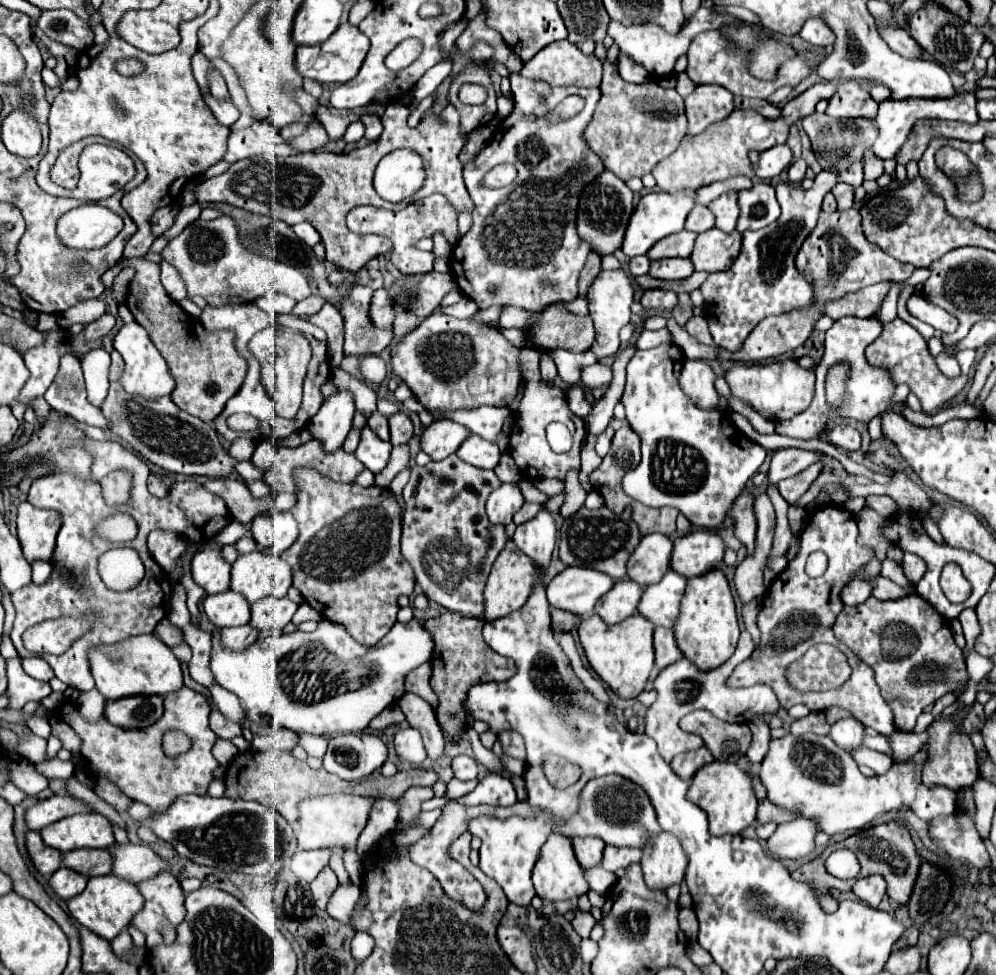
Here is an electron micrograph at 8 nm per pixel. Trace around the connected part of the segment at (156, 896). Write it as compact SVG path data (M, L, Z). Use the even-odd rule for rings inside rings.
M159 874L159 876L155 876L155 878L147 880L147 882L141 882L137 888L143 894L145 904L143 904L141 912L135 914L133 924L145 934L147 946L153 950L153 948L157 948L161 944L175 942L175 930L177 930L179 922L185 918L185 906L183 906L185 894L181 896L179 880L173 874Z

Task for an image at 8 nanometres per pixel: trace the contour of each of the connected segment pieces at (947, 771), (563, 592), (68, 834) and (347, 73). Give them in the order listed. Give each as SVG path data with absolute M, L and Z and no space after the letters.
M963 710L957 712L957 716L947 718L947 720L935 720L929 726L929 756L927 756L927 764L923 770L923 780L925 784L943 784L949 790L961 790L965 786L971 786L977 778L979 778L979 766L977 766L977 754L975 748L969 740L969 736L965 736L961 732L961 714Z
M567 566L547 586L547 600L555 608L569 610L579 616L591 616L597 600L607 594L613 584L615 580L609 578L609 574L605 572L581 566Z
M97 812L75 814L55 822L53 826L45 826L41 838L47 846L61 852L77 848L109 848L115 842L109 820Z
M345 22L333 32L333 38L328 38L325 42L315 46L297 46L297 52L295 52L297 72L301 76L309 76L317 82L343 84L359 72L359 68L361 68L361 64L369 52L369 46L371 46L369 38L357 26Z

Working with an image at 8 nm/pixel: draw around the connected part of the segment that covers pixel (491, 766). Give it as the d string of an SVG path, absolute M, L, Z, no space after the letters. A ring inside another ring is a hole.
M471 727L467 728L465 735L471 742L474 758L487 767L490 772L501 775L503 768L501 760L491 750L482 745L479 734Z

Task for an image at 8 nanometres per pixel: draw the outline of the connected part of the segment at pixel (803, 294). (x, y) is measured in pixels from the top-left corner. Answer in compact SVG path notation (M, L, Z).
M863 160L853 162L845 170L821 170L815 176L815 184L809 190L803 190L799 184L793 182L775 182L777 200L781 204L781 218L767 226L765 230L745 232L741 254L733 262L729 270L711 274L701 292L705 296L703 312L709 320L709 330L715 340L715 346L737 352L741 350L745 338L751 330L767 316L789 312L795 306L807 306L813 298L813 288L805 282L799 272L795 270L795 254L807 234L817 224L817 214L821 210L823 196L837 184L847 182L851 186L859 186L863 182Z

